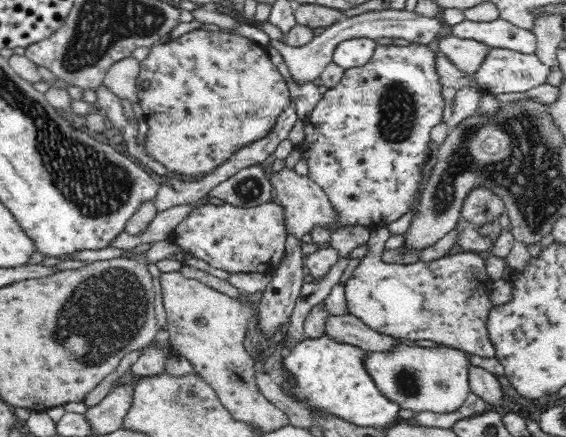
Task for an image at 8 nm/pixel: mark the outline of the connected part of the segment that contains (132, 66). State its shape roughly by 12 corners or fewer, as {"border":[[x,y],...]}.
{"border":[[118,60],[103,84],[120,99],[138,102],[137,79],[141,61]]}

